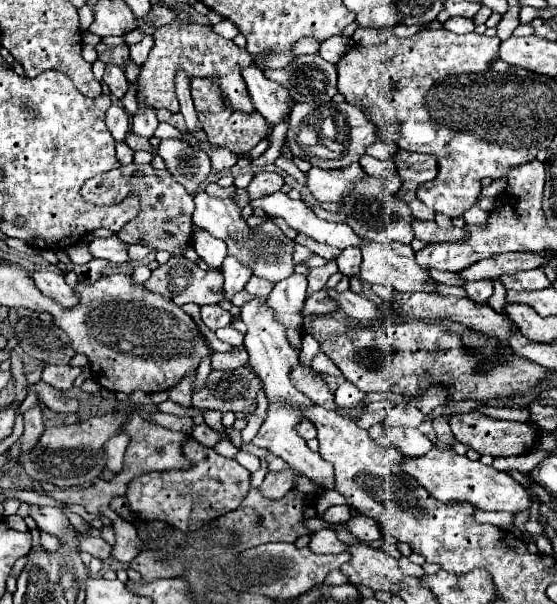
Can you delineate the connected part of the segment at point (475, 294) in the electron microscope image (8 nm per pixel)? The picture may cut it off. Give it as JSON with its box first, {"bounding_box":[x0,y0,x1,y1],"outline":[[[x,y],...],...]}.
{"bounding_box":[463,279,493,303],"outline":[[[481,279],[473,283],[465,283],[463,289],[467,291],[467,297],[475,303],[487,303],[487,299],[493,295],[493,281],[491,279]]]}

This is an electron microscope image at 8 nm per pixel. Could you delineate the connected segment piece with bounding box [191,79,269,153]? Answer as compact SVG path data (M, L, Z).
M193 79L193 81L191 81L191 95L193 95L195 109L197 109L201 127L203 127L203 131L207 133L209 143L227 147L227 149L231 149L233 153L247 153L247 151L253 149L261 139L267 137L269 123L267 123L265 119L261 119L259 113L241 115L241 113L225 107L225 103L221 103L221 91L217 91L217 87L213 87L213 83L209 83L209 79Z

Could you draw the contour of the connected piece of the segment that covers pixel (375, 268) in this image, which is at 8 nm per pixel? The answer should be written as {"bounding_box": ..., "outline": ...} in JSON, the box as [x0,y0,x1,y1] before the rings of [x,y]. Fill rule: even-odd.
{"bounding_box":[359,237,433,291],"outline":[[[361,237],[363,245],[359,247],[361,253],[363,253],[363,263],[361,263],[361,273],[359,277],[367,283],[381,283],[381,285],[387,285],[389,289],[395,289],[395,291],[433,291],[429,287],[425,287],[427,283],[427,269],[421,269],[417,267],[415,263],[415,257],[413,257],[413,249],[411,245],[403,245],[403,243],[377,243],[377,241],[371,241],[367,237]]]}

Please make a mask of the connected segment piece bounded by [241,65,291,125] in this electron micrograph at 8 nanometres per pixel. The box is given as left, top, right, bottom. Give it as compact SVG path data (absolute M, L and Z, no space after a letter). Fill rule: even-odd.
M249 65L241 71L245 83L247 83L247 91L253 99L255 109L271 123L279 123L287 113L289 113L289 101L291 95L285 87L281 87L279 83L269 81L263 71L255 65Z

